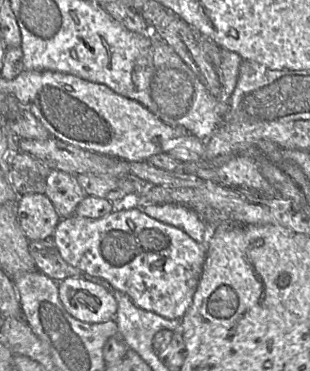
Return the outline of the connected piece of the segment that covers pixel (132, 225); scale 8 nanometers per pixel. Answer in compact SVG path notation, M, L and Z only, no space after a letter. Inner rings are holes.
M117 206L109 215L90 219L77 215L61 219L52 236L62 258L71 266L125 293L141 309L166 319L181 320L192 304L206 258L206 247L174 226L144 213L141 207Z

